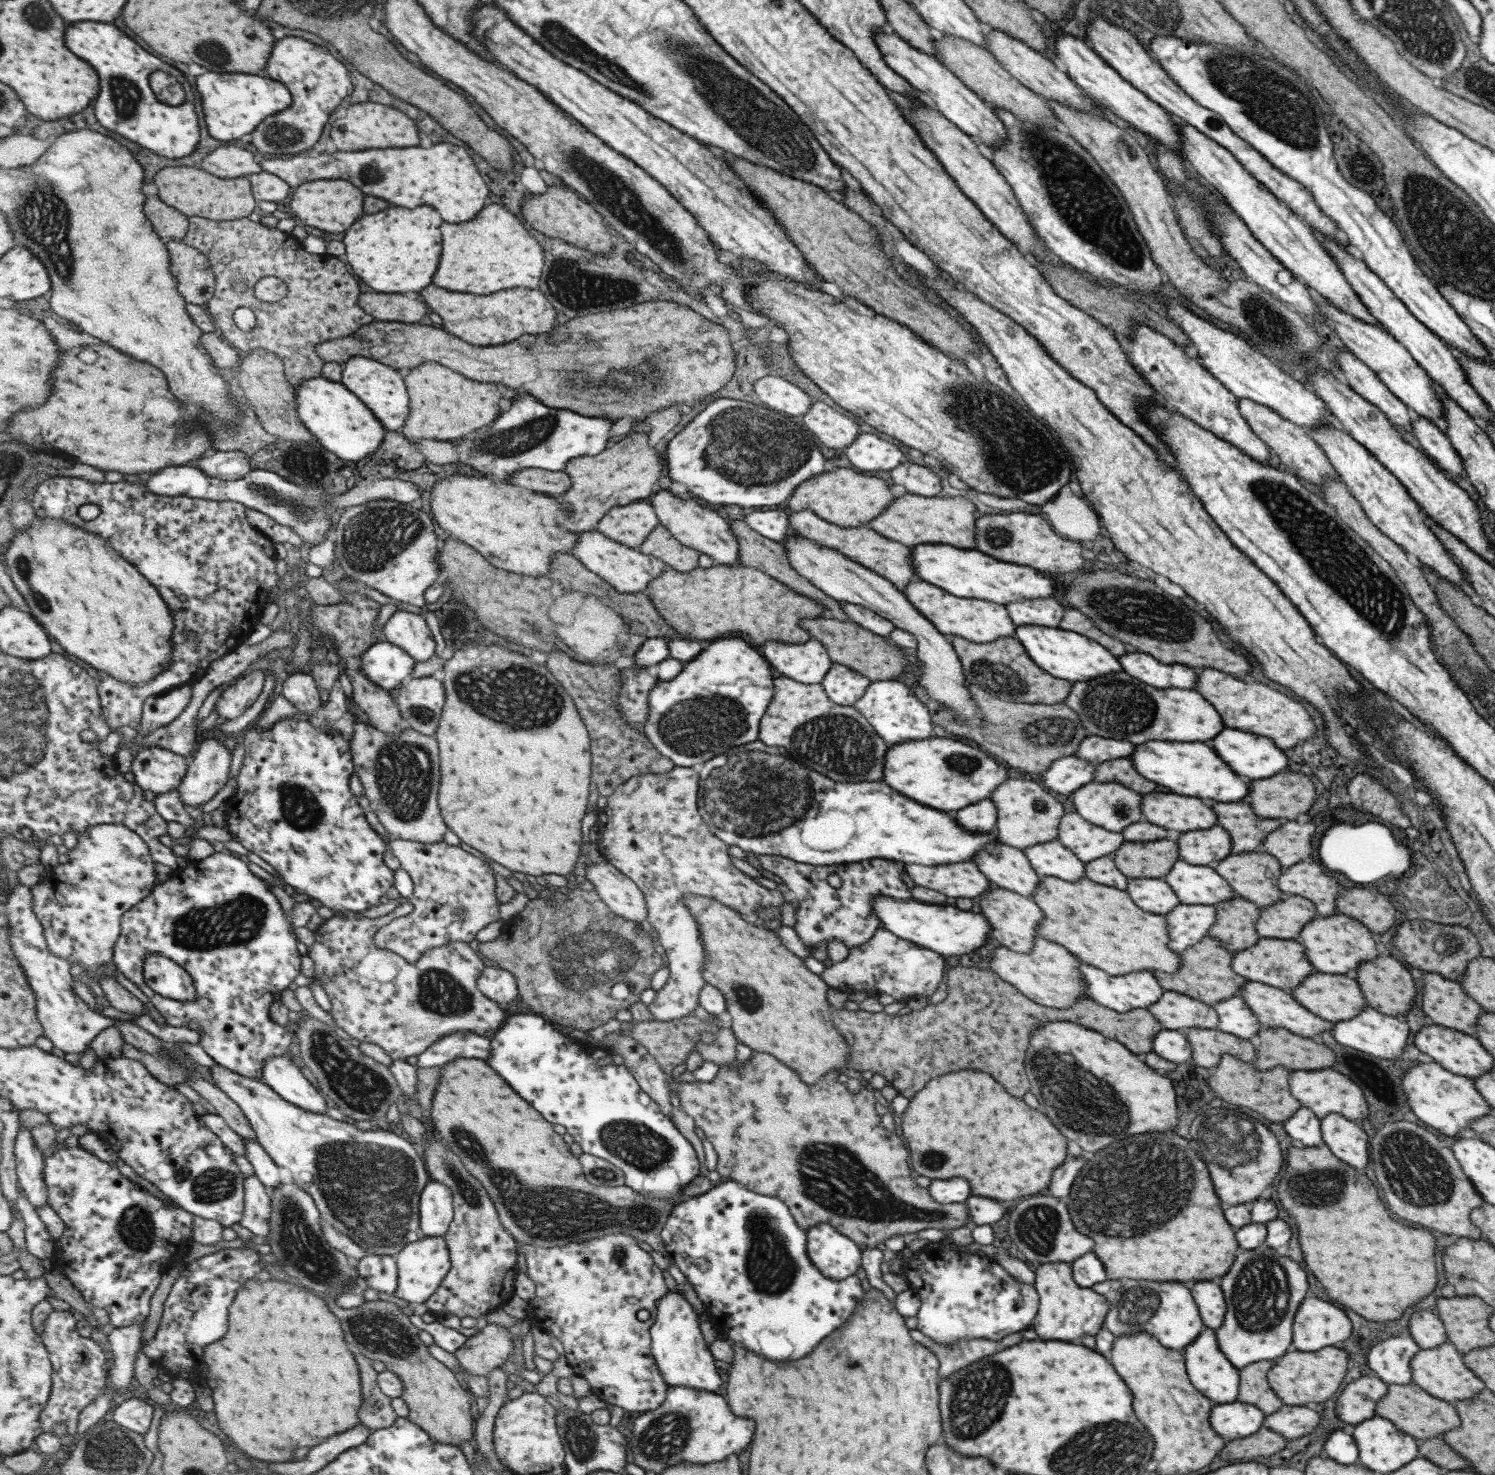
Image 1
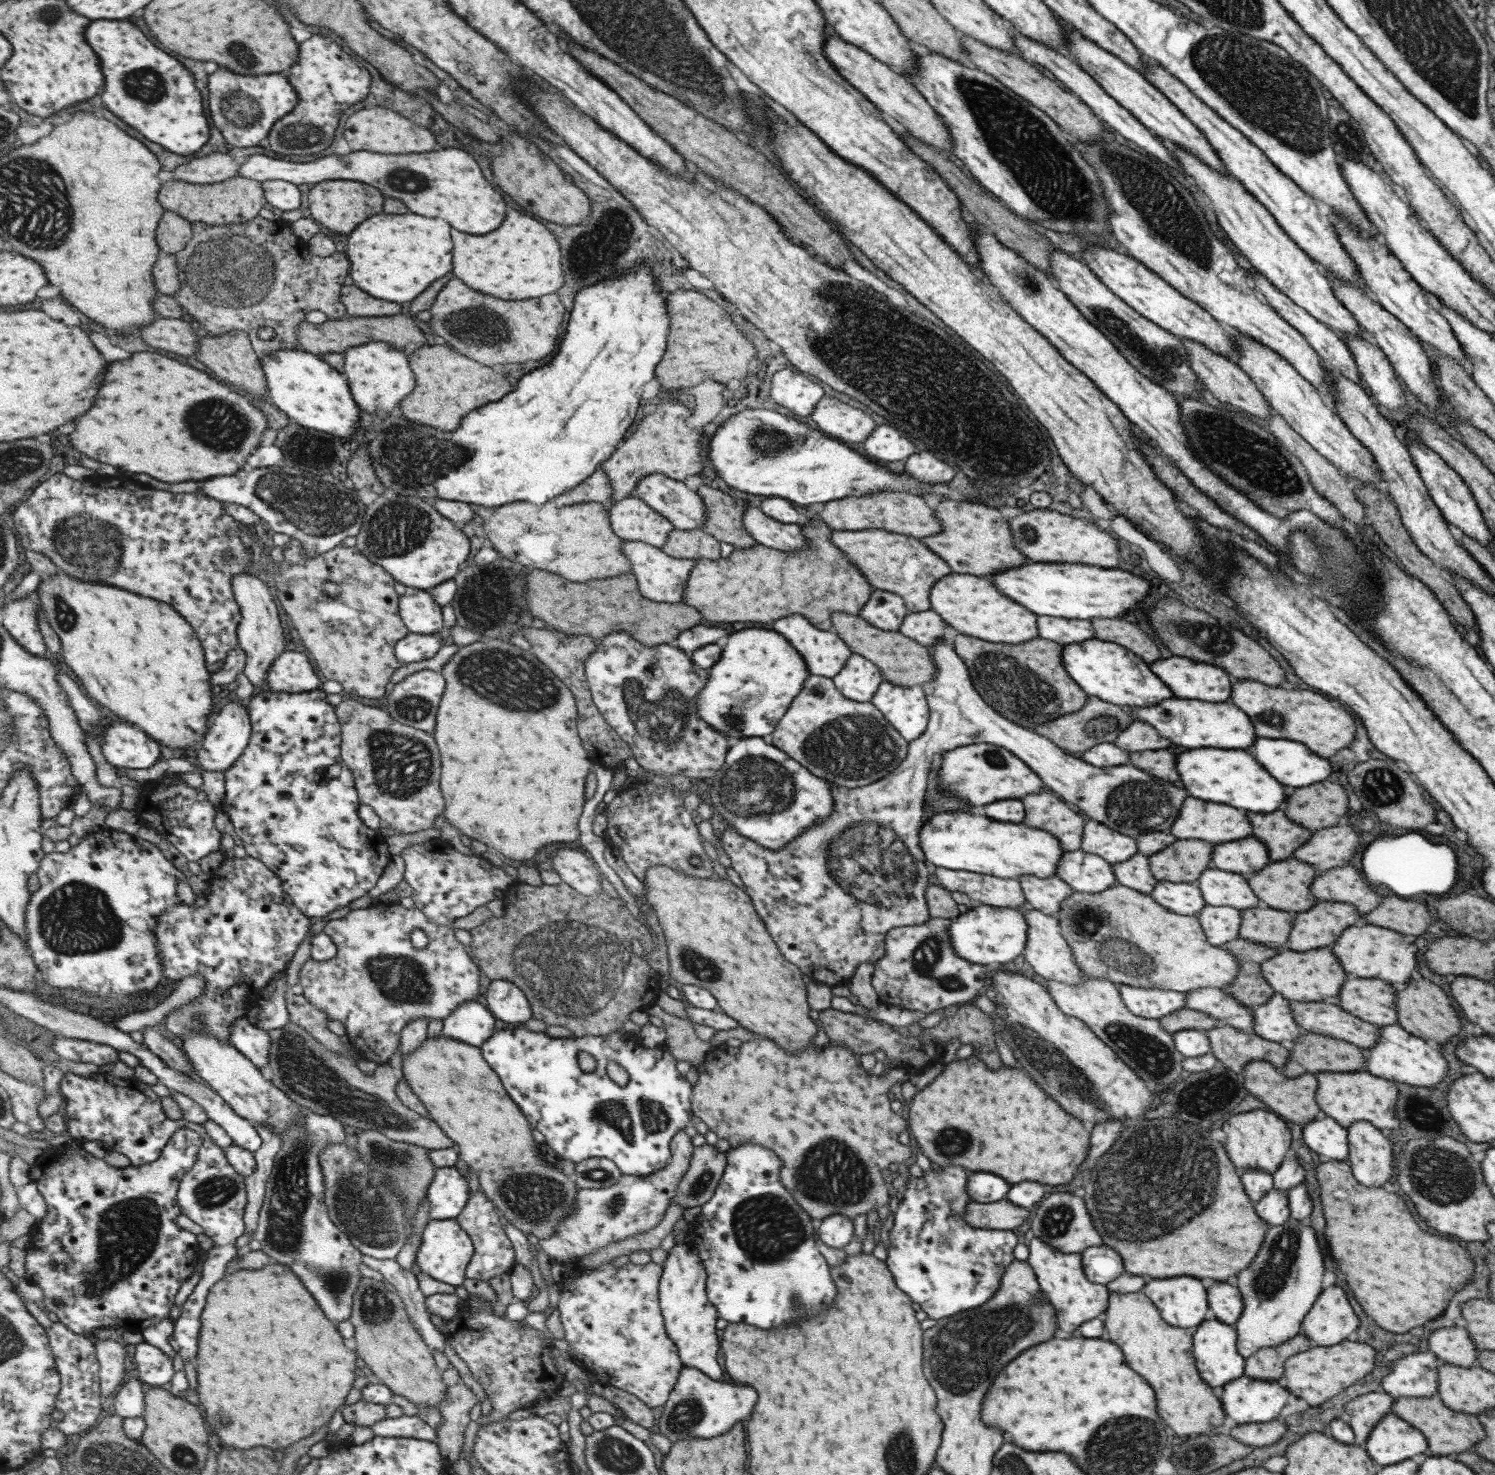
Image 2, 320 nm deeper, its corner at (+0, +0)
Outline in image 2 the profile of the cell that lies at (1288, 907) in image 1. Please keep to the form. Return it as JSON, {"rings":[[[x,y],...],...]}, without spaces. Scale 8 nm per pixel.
{"rings":[[[1319,902],[1309,908],[1309,912],[1301,912],[1295,916],[1297,918],[1285,944],[1295,952],[1331,946],[1347,926],[1353,926],[1361,918],[1359,912],[1351,908],[1351,904],[1337,902]]]}

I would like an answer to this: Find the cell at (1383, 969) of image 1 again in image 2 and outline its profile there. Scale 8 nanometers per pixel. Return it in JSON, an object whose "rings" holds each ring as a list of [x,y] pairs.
{"rings":[[[1409,980],[1409,984],[1407,984],[1407,988],[1405,988],[1405,990],[1401,990],[1401,986],[1399,986],[1399,990],[1396,992],[1396,1023],[1402,1029],[1405,1029],[1405,1032],[1408,1032],[1417,1038],[1421,1038],[1434,1046],[1439,1046],[1439,1044],[1443,1044],[1447,1042],[1449,1038],[1453,1038],[1453,1036],[1459,1034],[1459,1030],[1461,1030],[1459,1016],[1457,1016],[1457,1012],[1453,1010],[1451,1000],[1445,996],[1445,992],[1443,992],[1440,987],[1435,986],[1435,984],[1431,984],[1431,982],[1425,982],[1425,980],[1417,980],[1417,982],[1415,982],[1415,980]]]}

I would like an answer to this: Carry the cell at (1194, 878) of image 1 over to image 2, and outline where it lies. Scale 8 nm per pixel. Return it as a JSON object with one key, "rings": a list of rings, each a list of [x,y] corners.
{"rings":[[[1209,864],[1194,884],[1199,887],[1202,899],[1209,906],[1226,906],[1241,911],[1262,905],[1243,876],[1222,871]]]}

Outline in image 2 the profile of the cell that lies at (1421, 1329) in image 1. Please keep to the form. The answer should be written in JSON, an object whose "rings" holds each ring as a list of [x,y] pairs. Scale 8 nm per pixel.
{"rings":[[[1439,1328],[1431,1332],[1426,1341],[1428,1350],[1445,1363],[1471,1368],[1477,1362],[1477,1350],[1471,1344],[1465,1328]]]}

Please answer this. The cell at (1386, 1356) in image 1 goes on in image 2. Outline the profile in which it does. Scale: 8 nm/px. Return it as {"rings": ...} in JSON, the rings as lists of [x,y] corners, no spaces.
{"rings":[[[1429,1350],[1405,1356],[1393,1362],[1391,1372],[1379,1380],[1380,1390],[1394,1399],[1399,1397],[1427,1398],[1436,1394],[1437,1362],[1436,1356]]]}

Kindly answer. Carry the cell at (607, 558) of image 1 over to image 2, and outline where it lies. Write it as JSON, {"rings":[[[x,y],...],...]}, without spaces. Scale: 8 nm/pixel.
{"rings":[[[626,541],[624,553],[632,562],[632,572],[638,578],[640,592],[644,597],[658,603],[683,603],[683,600],[686,600],[688,580],[698,561],[669,556],[663,548],[641,541]]]}

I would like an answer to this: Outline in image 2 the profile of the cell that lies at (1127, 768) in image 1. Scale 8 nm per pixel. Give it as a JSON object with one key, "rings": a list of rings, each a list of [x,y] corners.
{"rings":[[[1157,750],[1157,752],[1137,752],[1128,754],[1131,766],[1139,767],[1151,776],[1163,778],[1167,782],[1177,780],[1177,770],[1175,770],[1175,754],[1169,750]]]}

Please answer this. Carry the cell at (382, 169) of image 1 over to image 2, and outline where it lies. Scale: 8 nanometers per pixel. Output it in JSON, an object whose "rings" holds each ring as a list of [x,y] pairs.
{"rings":[[[447,148],[427,154],[377,154],[377,152],[353,152],[349,156],[325,156],[317,162],[287,162],[271,156],[255,154],[241,166],[241,176],[265,182],[267,180],[289,180],[297,186],[319,184],[323,180],[359,180],[373,184],[385,196],[403,200],[413,212],[423,216],[427,204],[433,204],[433,216],[445,218],[453,228],[471,234],[489,234],[507,218],[507,202],[487,182],[481,166],[473,156],[459,148]]]}

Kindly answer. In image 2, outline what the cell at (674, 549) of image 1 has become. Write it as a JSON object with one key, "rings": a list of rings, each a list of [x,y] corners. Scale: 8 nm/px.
{"rings":[[[676,528],[671,532],[668,543],[663,549],[669,556],[681,559],[699,561],[721,558],[721,541],[704,529],[684,531]]]}

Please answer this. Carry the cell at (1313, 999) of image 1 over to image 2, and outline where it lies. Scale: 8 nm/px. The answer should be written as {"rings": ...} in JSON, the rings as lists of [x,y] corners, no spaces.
{"rings":[[[1351,978],[1341,985],[1333,1003],[1345,1012],[1369,1024],[1389,1026],[1397,1020],[1395,1008],[1395,986],[1381,980]]]}

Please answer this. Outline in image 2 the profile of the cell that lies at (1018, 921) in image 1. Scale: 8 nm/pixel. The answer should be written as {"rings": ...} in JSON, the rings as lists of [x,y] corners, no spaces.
{"rings":[[[1031,909],[1025,911],[1023,919],[1027,923],[1025,948],[1023,949],[1023,957],[1027,964],[1031,966],[1035,974],[1039,974],[1044,979],[1054,980],[1063,984],[1080,984],[1084,973],[1077,966],[1071,949],[1067,946],[1065,939],[1061,936],[1058,920],[1055,915],[1045,914],[1038,910]]]}

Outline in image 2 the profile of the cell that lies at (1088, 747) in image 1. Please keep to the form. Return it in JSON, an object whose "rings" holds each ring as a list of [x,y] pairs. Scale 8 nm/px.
{"rings":[[[1132,722],[1115,738],[1113,744],[1121,750],[1127,750],[1129,754],[1129,752],[1141,752],[1141,750],[1167,748],[1171,742],[1157,736],[1157,732],[1153,728],[1149,728],[1149,724]]]}

